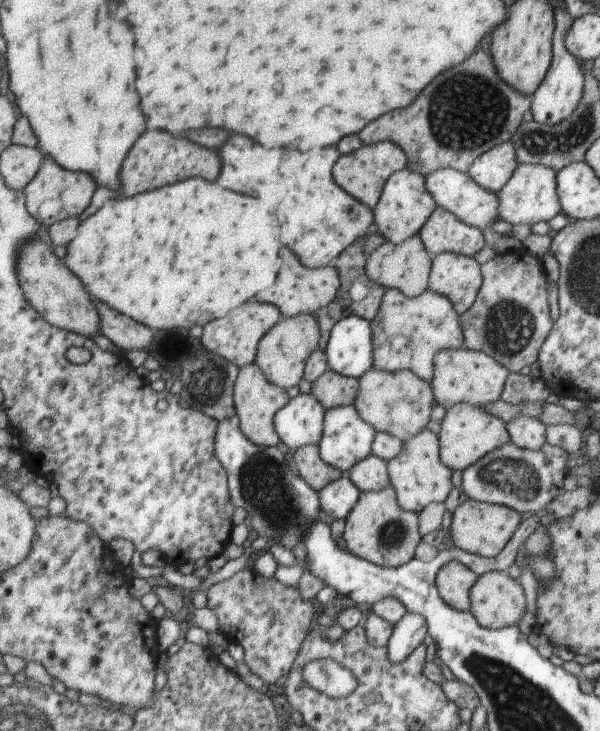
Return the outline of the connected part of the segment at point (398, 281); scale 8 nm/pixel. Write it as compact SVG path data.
M418 235L410 236L403 243L391 244L389 241L377 247L372 252L368 260L365 272L368 273L368 279L380 284L386 289L397 289L404 293L406 297L416 297L427 290L429 256L424 248L424 243Z

